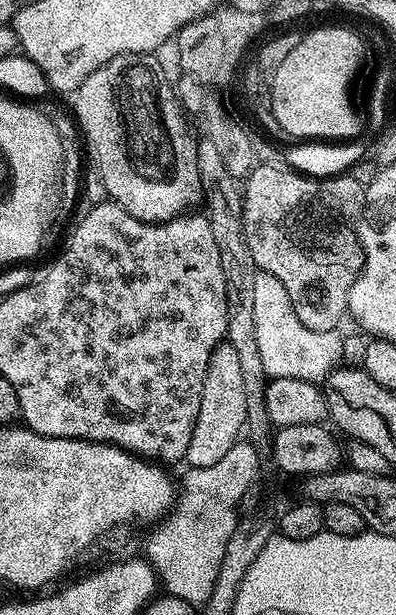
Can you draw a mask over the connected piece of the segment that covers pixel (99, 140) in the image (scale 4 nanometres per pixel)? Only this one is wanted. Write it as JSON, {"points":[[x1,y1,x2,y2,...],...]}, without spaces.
{"points":[[124,52,121,56,115,56,105,66,101,66,97,70,93,70,93,74,89,74,89,78,85,78,85,82,81,82,81,86,73,94,75,100,75,116,79,119,79,128,87,135,87,148,91,151,91,156,95,159,95,164,99,167,99,176,103,179,103,188,108,192,110,199,116,204,120,204,129,214,133,214,133,218,144,220,147,224,164,224,167,220,174,220,176,216,182,216,195,203,197,205,201,200,200,179,198,174,198,148,197,136,191,133,188,117,185,115,180,97,171,89,169,81,163,77,161,69,155,65,156,57,151,54,141,52]]}

